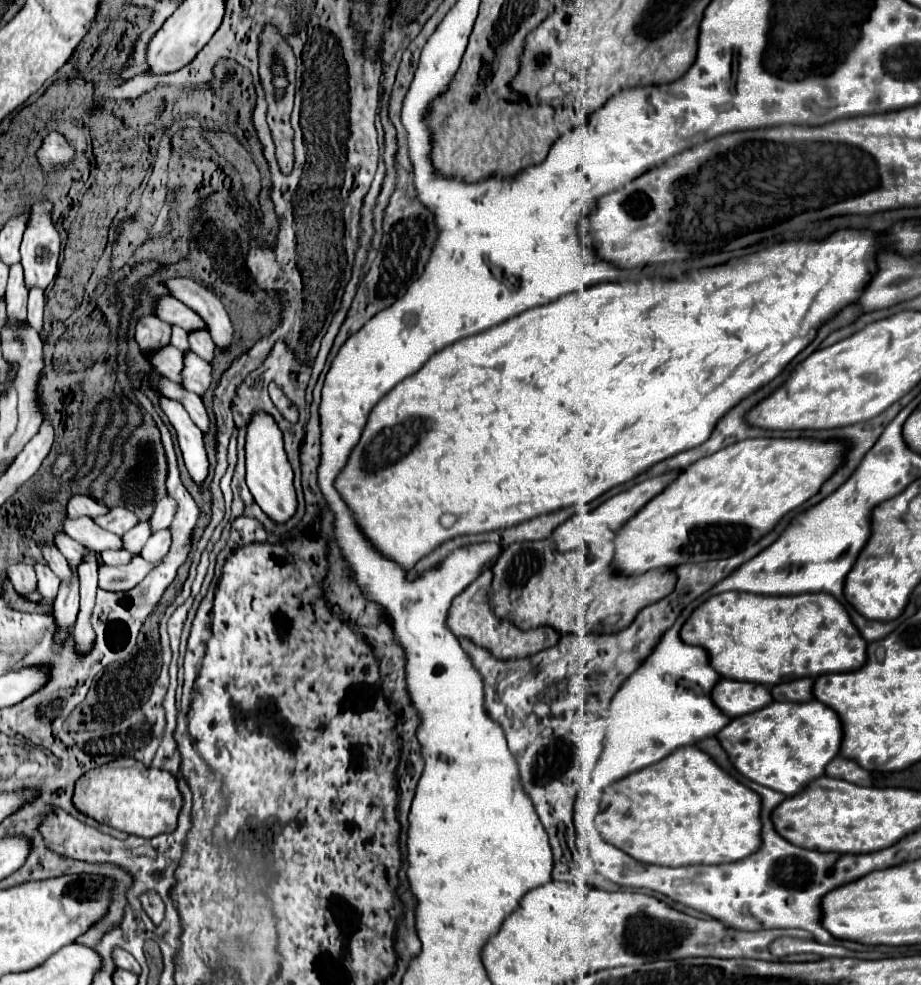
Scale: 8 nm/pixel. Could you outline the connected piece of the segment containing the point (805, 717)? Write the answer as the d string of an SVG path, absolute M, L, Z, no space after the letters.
M815 699L807 703L773 701L747 717L731 719L717 739L741 775L791 797L825 775L825 767L839 755L843 725L833 709Z

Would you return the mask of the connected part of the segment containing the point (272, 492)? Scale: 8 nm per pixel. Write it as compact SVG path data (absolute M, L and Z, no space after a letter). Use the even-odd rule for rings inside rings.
M255 413L247 429L247 487L255 503L273 523L287 523L297 513L297 495L293 487L293 471L283 451L283 437L273 417L267 413Z

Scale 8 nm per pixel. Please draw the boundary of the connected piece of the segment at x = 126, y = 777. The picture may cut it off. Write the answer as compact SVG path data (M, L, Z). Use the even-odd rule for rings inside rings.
M123 757L85 773L75 785L75 803L83 813L95 817L99 823L129 835L153 839L159 833L173 833L177 829L183 797L177 787L177 779L169 771L145 767L137 759Z

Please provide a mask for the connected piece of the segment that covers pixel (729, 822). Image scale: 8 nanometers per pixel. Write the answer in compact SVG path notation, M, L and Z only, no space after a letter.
M695 745L677 749L663 761L631 773L623 781L609 787L617 797L605 803L605 809L595 817L595 825L603 839L641 863L681 867L681 865L719 865L735 863L761 847L761 801L759 795L743 783L729 777L707 753Z

